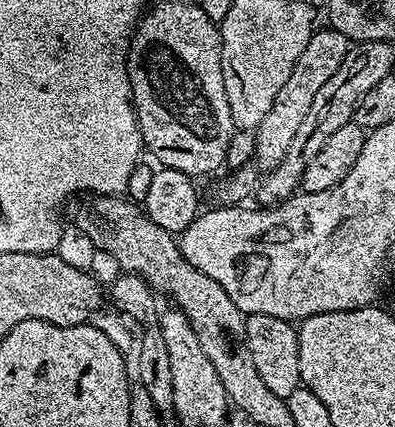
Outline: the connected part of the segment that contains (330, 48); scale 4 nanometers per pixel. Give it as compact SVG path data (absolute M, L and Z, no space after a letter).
M326 27L318 28L307 47L303 47L303 55L299 55L295 67L291 67L291 75L287 83L283 83L279 95L275 95L271 111L267 111L267 119L263 119L263 123L255 131L257 142L253 156L258 170L273 170L287 155L287 147L291 147L303 118L307 116L307 111L311 111L311 102L315 95L319 95L319 87L323 87L323 83L327 83L327 79L331 79L331 75L339 71L339 63L343 63L350 44L349 38L343 36L338 29Z

